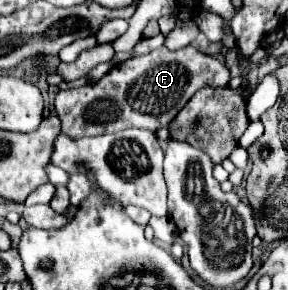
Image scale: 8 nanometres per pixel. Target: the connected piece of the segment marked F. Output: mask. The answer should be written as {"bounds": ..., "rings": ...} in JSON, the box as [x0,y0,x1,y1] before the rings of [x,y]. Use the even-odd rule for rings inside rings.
{"bounds":[55,46,229,138],"rings":[[[161,46],[151,54],[125,60],[117,64],[97,84],[61,90],[55,96],[55,110],[61,118],[63,132],[71,138],[103,136],[127,128],[145,128],[155,132],[167,126],[189,98],[209,86],[221,88],[229,82],[229,70],[213,56],[199,52],[195,46],[185,46],[177,52]]]}

